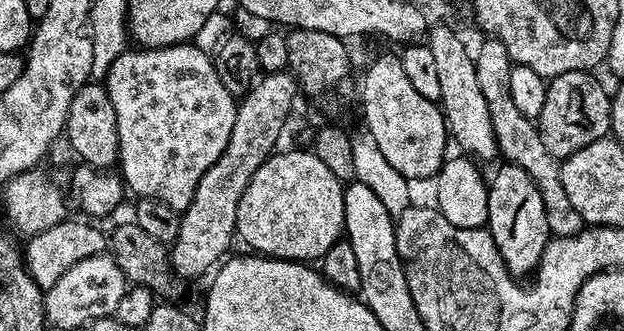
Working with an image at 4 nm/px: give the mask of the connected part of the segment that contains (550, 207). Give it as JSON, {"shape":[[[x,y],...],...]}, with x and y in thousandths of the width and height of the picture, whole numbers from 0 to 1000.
{"shape":[[[776,118],[769,151],[761,151],[763,224],[766,263],[772,263],[772,290],[779,299],[779,323],[785,329],[785,372],[795,411],[795,447],[800,471],[813,495],[837,505],[849,541],[862,565],[869,589],[869,625],[875,625],[875,674],[885,716],[920,716],[938,689],[933,650],[913,613],[897,538],[897,486],[875,456],[873,435],[864,417],[861,369],[854,356],[837,347],[830,323],[824,323],[824,299],[817,290],[817,215],[822,184],[814,172],[811,142],[793,118]]]}

